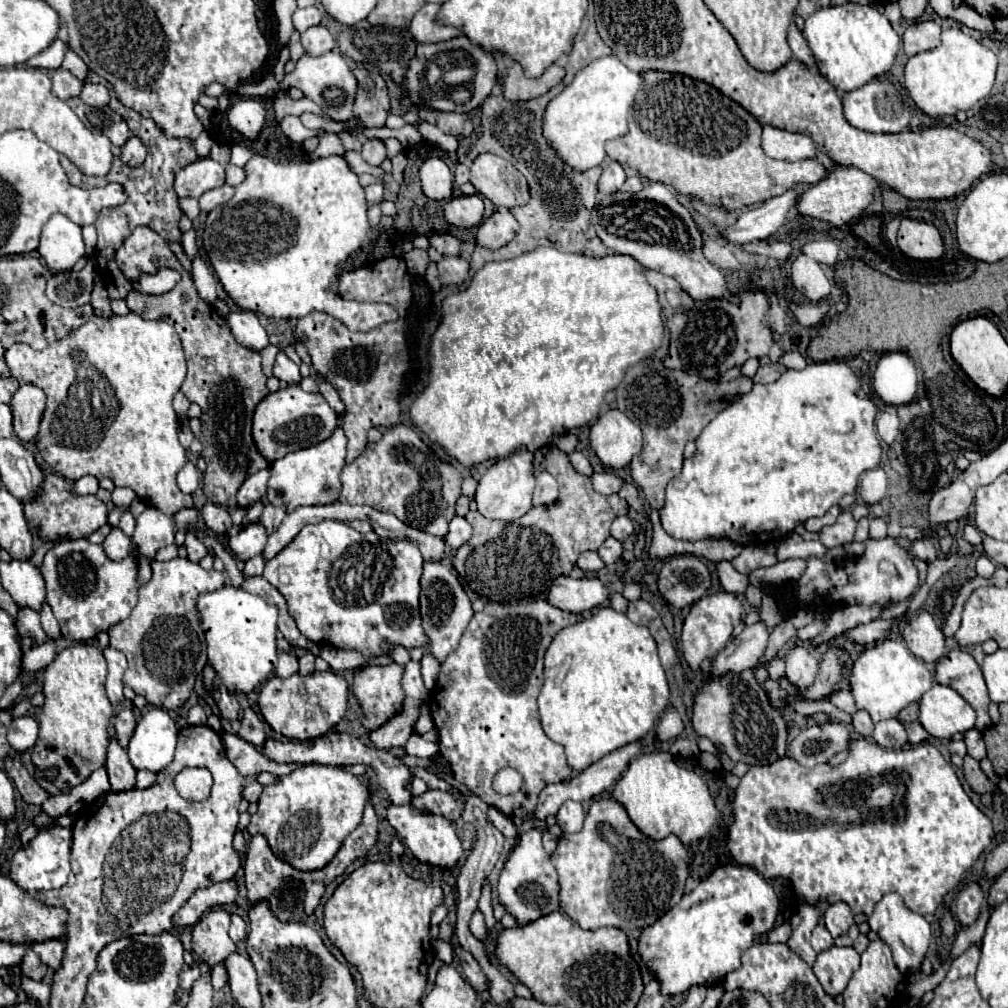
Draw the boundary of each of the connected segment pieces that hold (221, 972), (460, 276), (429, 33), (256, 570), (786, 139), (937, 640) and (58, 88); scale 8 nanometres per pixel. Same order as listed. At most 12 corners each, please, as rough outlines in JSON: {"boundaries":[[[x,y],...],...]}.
{"boundaries":[[[223,964],[211,970],[213,988],[221,990],[229,980]],[[443,256],[437,268],[443,284],[461,284],[469,262],[461,256]],[[425,4],[409,30],[417,42],[441,42],[461,28],[437,22],[441,4]],[[261,554],[245,562],[243,574],[259,576],[265,566]],[[763,126],[767,156],[797,162],[815,156],[809,136]],[[929,612],[903,626],[907,648],[933,664],[945,654],[945,636]],[[67,70],[53,72],[53,94],[79,96],[83,82]]]}

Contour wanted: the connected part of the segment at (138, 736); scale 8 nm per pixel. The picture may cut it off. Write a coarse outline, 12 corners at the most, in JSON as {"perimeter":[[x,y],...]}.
{"perimeter":[[151,708],[129,742],[135,770],[161,772],[177,744],[165,708]]}

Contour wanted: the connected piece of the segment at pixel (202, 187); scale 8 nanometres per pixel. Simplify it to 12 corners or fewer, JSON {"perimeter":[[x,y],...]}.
{"perimeter":[[201,158],[175,176],[179,198],[225,184],[225,166]]}

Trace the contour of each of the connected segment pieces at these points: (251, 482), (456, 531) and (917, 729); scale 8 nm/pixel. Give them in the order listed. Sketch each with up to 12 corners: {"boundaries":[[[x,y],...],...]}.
{"boundaries":[[[269,468],[249,476],[237,492],[237,504],[251,508],[265,496]],[[453,518],[445,542],[451,550],[463,546],[471,536],[465,518]],[[907,722],[911,744],[921,744],[929,736],[919,722]]]}

